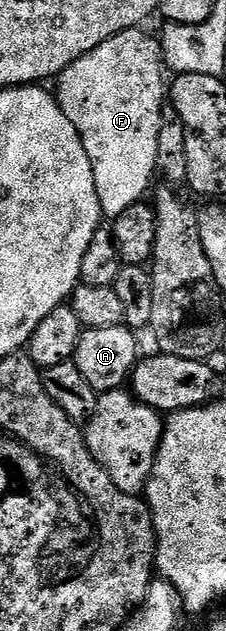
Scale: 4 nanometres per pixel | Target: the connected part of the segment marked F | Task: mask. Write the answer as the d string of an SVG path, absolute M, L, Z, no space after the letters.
M145 28L120 31L112 39L104 39L100 47L92 47L88 55L80 55L56 78L56 96L58 106L72 119L72 127L88 151L88 163L92 163L92 175L96 175L96 195L100 199L103 218L113 219L124 215L128 207L139 204L146 192L151 192L150 184L158 173L156 139L160 139L162 110L168 101L168 77L162 74L164 69L164 45Z

